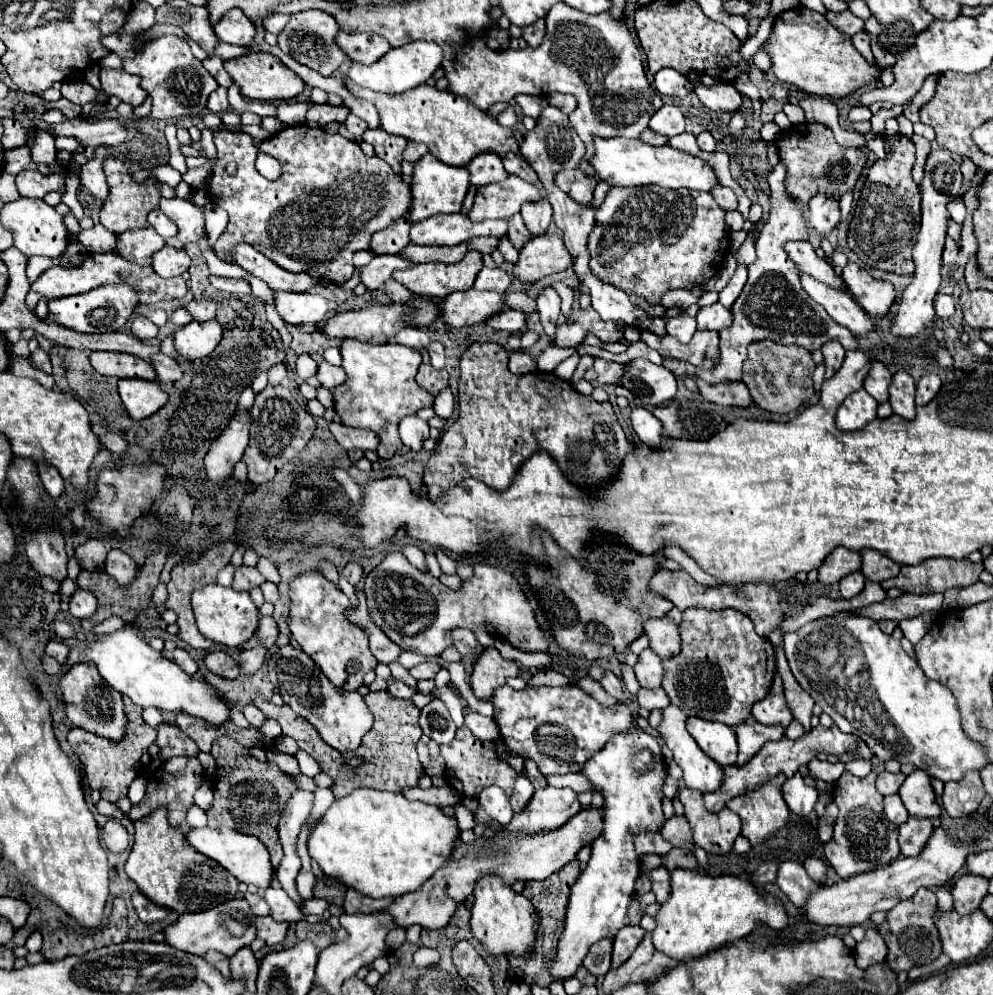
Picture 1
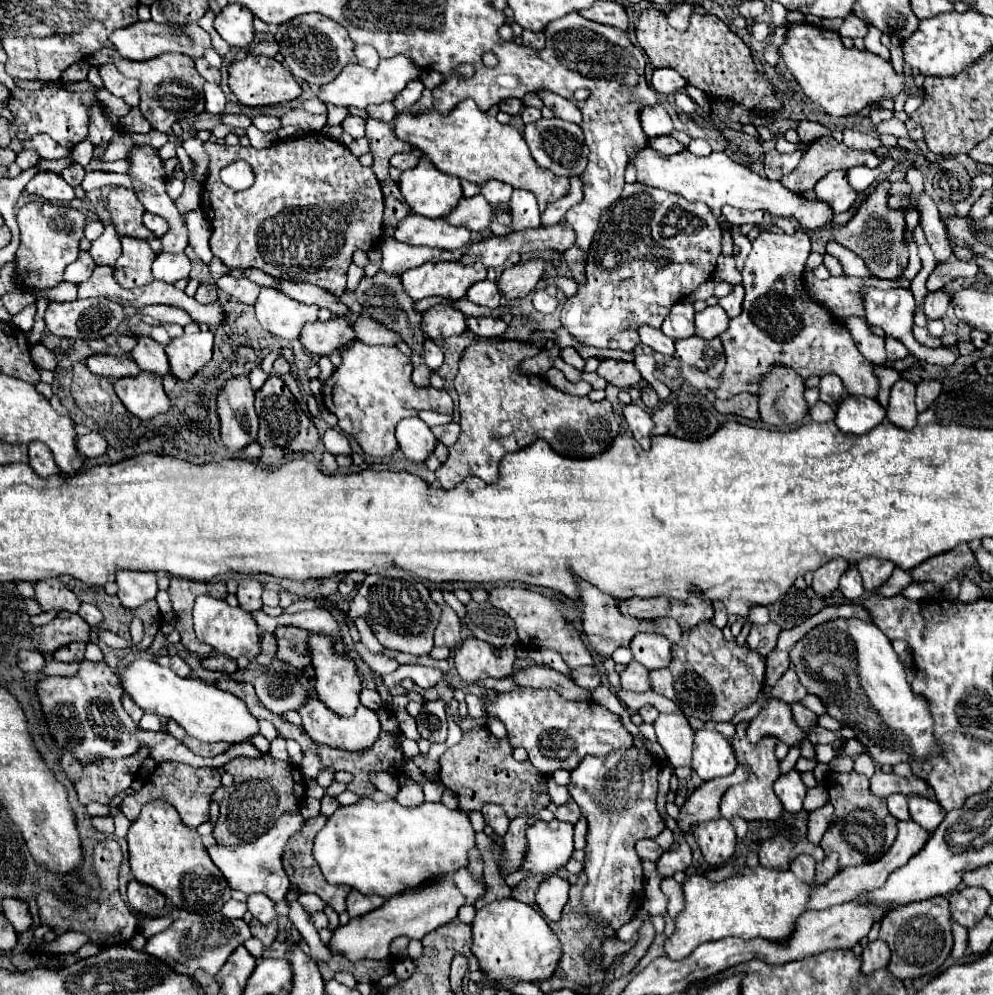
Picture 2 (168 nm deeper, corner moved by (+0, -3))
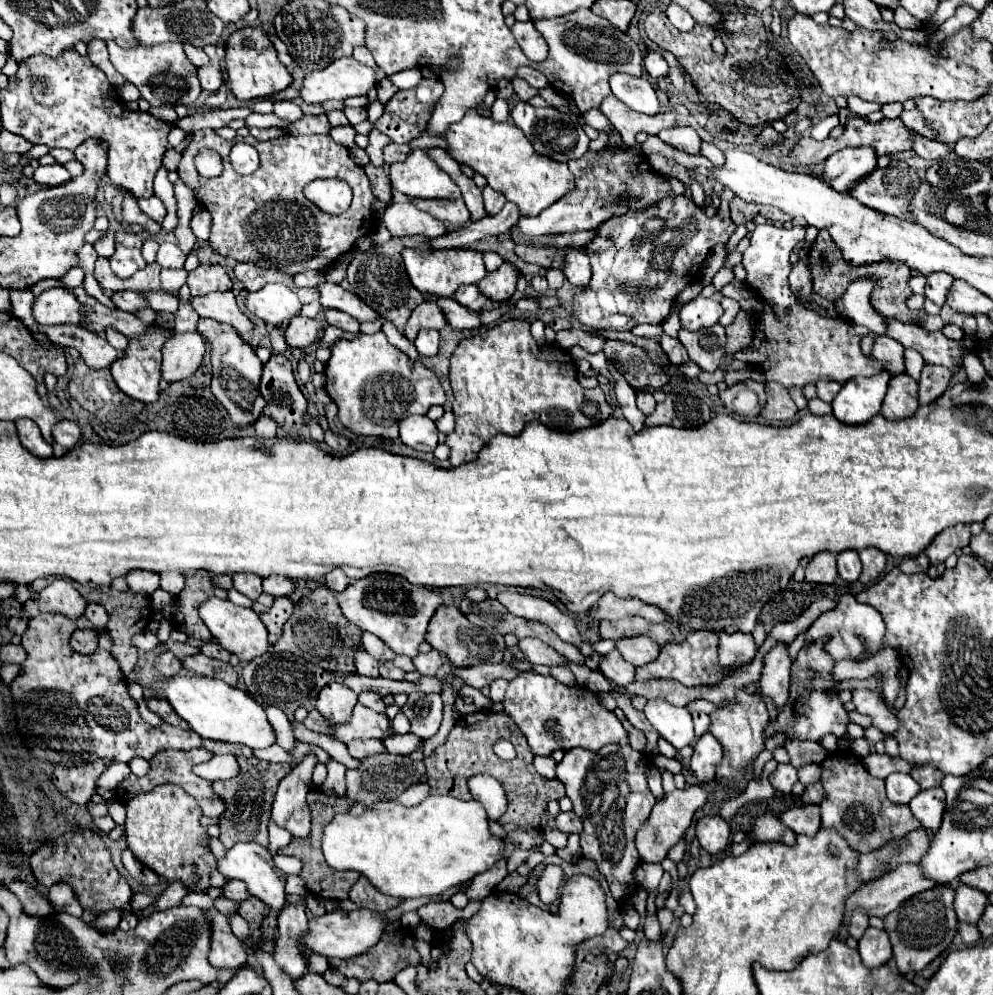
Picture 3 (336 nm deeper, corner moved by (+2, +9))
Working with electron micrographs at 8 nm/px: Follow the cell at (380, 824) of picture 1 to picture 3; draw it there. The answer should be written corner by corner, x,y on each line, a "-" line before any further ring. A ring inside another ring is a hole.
432,794
418,806
402,806
396,800
380,800
370,806
360,806
352,802
348,812
336,814
322,834
322,852
328,866
334,870
356,870
366,876
380,892
394,898
418,898
426,894
440,894
446,888
460,884
488,868
504,854
504,844
498,838
490,836
488,816
480,802
458,800
452,796

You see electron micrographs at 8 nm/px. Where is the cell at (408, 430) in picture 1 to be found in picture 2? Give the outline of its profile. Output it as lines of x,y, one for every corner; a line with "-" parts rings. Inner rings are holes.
406,418
396,426
396,438
404,456
412,462
426,462
438,440
420,418

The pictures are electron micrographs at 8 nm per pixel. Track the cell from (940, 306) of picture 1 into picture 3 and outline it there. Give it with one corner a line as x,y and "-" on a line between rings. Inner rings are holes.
930,274
926,276
926,292
924,296
938,306
944,306
946,294
952,288
954,278
950,274

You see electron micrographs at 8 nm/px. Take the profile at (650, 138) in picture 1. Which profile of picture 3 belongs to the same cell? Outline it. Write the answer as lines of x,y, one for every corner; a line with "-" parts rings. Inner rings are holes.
668,128
668,130
662,130
658,134
660,140
684,150
684,152
690,152
690,154
698,154
700,152
700,136
696,134
694,128

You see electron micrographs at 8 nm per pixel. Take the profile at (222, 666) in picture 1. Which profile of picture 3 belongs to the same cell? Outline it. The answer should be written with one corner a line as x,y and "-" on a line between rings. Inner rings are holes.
206,642
206,644
202,644
202,654
206,654
206,656
210,656
210,658
216,658
216,660
222,660
222,662
228,662
230,660
230,652
228,650
224,650
218,642

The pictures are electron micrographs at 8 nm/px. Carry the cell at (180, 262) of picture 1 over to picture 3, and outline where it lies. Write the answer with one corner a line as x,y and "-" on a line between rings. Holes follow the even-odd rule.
162,242
162,244
160,244
160,250
158,250
158,256
156,256
156,262
158,262
162,268
184,268
186,254
180,250
178,244

